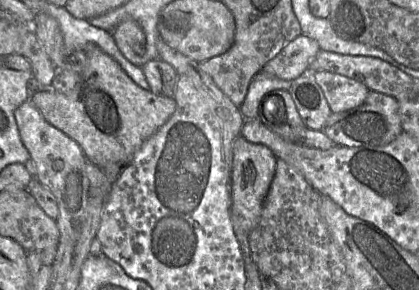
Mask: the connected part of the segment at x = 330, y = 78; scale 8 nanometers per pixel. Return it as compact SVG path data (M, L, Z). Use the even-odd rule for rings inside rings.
M329 71L314 73L332 113L342 113L361 105L369 89L360 81Z

